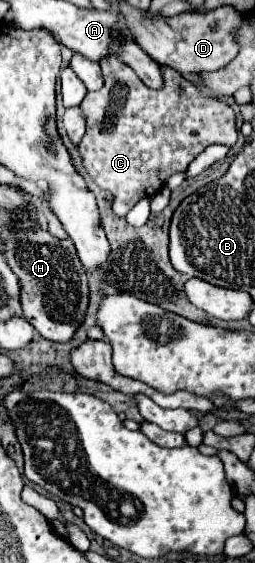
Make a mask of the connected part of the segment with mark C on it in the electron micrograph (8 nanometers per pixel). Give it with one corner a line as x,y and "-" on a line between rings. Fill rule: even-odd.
116,56
102,60
100,66
106,84
98,92
88,92
80,104
88,126
78,148
94,182
114,194
112,208
118,216
126,216
140,198
156,194
170,174
186,170
208,146
236,144
234,110
218,98
204,96
172,68
164,66
164,88
150,92
136,72

